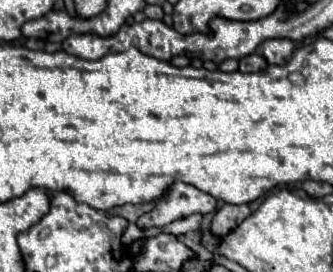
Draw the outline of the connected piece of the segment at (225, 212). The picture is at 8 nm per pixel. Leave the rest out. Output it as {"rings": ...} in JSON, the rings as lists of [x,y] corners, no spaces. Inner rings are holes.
{"rings":[[[225,204],[223,208],[217,210],[217,214],[213,216],[213,222],[211,222],[211,234],[213,236],[227,236],[233,228],[237,228],[247,216],[251,214],[249,206],[231,206],[231,204]]]}

